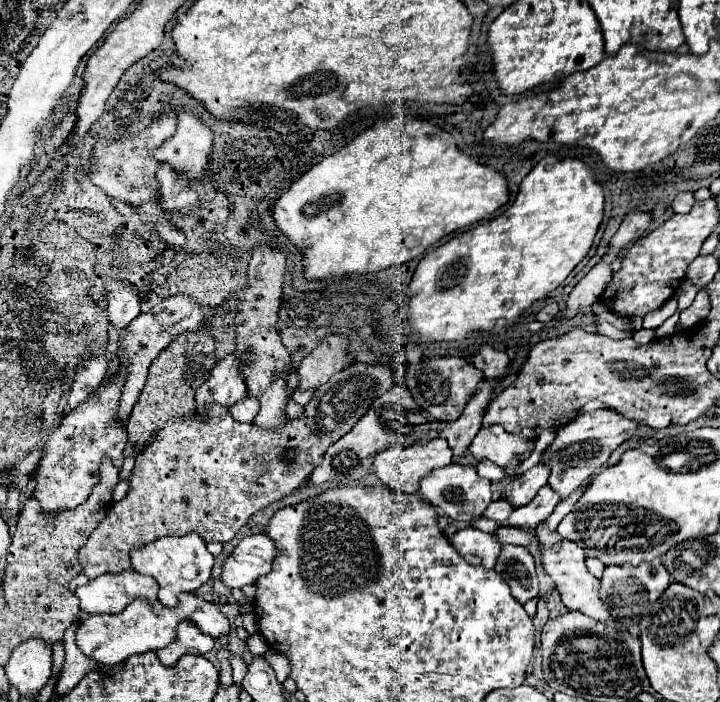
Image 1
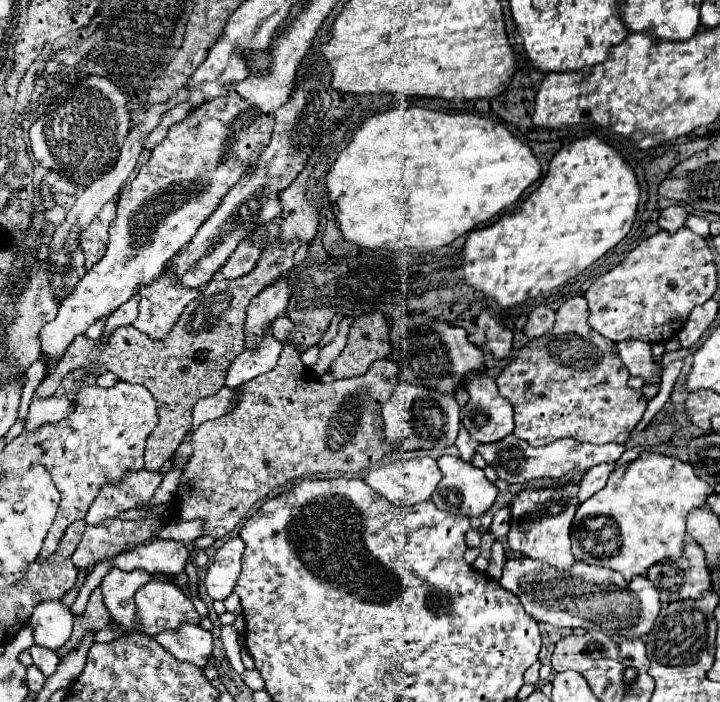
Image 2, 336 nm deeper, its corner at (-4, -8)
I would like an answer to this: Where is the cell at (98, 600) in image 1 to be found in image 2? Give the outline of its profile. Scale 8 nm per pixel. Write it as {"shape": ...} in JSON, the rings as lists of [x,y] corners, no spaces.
{"shape":[[[111,567],[109,573],[101,581],[101,593],[105,607],[111,613],[111,619],[127,627],[129,631],[135,631],[135,601],[133,595],[139,587],[143,587],[151,575],[141,569],[133,571],[121,571],[117,567]]]}

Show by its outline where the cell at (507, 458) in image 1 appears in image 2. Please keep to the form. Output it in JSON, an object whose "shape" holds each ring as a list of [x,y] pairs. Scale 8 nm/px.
{"shape":[[[475,375],[469,385],[469,403],[463,407],[461,421],[471,439],[479,443],[495,443],[513,433],[513,409],[497,391],[489,377]]]}

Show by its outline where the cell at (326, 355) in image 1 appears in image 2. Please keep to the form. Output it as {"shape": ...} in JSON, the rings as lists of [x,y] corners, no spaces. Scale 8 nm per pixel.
{"shape":[[[369,313],[353,321],[349,327],[347,347],[339,359],[331,363],[333,379],[347,379],[367,373],[369,365],[389,355],[389,325],[383,313]]]}

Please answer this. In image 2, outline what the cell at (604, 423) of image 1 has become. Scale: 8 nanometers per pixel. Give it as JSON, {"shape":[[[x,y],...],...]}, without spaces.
{"shape":[[[509,435],[501,439],[499,443],[489,443],[489,445],[479,445],[477,451],[483,455],[483,459],[495,467],[499,479],[505,479],[509,483],[527,483],[531,479],[561,479],[571,473],[585,473],[595,465],[601,463],[615,463],[625,447],[617,443],[607,443],[607,445],[591,445],[583,443],[577,439],[559,439],[555,443],[549,443],[545,447],[529,447],[525,441],[515,441],[515,435]]]}

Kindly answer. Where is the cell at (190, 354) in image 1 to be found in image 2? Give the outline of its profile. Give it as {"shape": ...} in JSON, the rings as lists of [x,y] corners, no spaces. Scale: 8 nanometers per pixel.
{"shape":[[[277,241],[273,247],[263,251],[257,267],[245,277],[233,281],[211,279],[211,283],[203,287],[199,297],[195,297],[183,309],[179,321],[163,341],[151,341],[147,335],[135,331],[135,327],[117,327],[107,337],[107,343],[99,343],[81,335],[79,339],[75,339],[75,343],[71,343],[71,347],[67,347],[63,359],[59,359],[55,367],[51,367],[51,371],[37,387],[35,395],[53,397],[55,389],[67,373],[77,369],[89,369],[89,365],[97,363],[107,367],[121,381],[143,383],[153,393],[159,415],[157,427],[147,437],[145,469],[159,471],[163,463],[173,457],[173,453],[189,433],[193,405],[203,397],[215,395],[223,387],[229,365],[239,353],[245,351],[243,323],[249,301],[293,267],[293,255],[297,247],[297,241],[289,245]]]}

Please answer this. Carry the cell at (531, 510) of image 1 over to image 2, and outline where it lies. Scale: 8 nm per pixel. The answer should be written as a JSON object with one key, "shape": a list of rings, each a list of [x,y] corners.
{"shape":[[[607,463],[597,465],[597,467],[591,467],[585,473],[585,477],[579,481],[579,495],[577,495],[579,501],[589,499],[593,493],[597,493],[599,489],[603,489],[611,471],[613,471],[613,465],[607,465]]]}

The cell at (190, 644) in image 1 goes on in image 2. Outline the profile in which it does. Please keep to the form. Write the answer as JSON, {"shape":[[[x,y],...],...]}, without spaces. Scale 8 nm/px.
{"shape":[[[183,625],[179,631],[163,631],[155,635],[157,643],[161,643],[177,661],[193,663],[197,667],[205,667],[213,651],[213,637],[199,625]]]}

